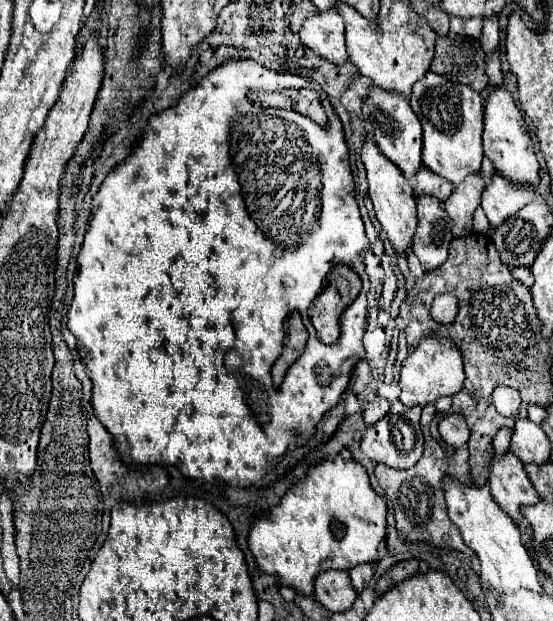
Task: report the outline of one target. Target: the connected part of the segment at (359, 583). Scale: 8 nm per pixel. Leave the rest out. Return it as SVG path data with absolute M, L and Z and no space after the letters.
M361 563L361 565L355 565L353 569L349 569L349 577L351 577L351 583L357 591L363 591L367 581L371 579L373 575L373 565L371 563Z

